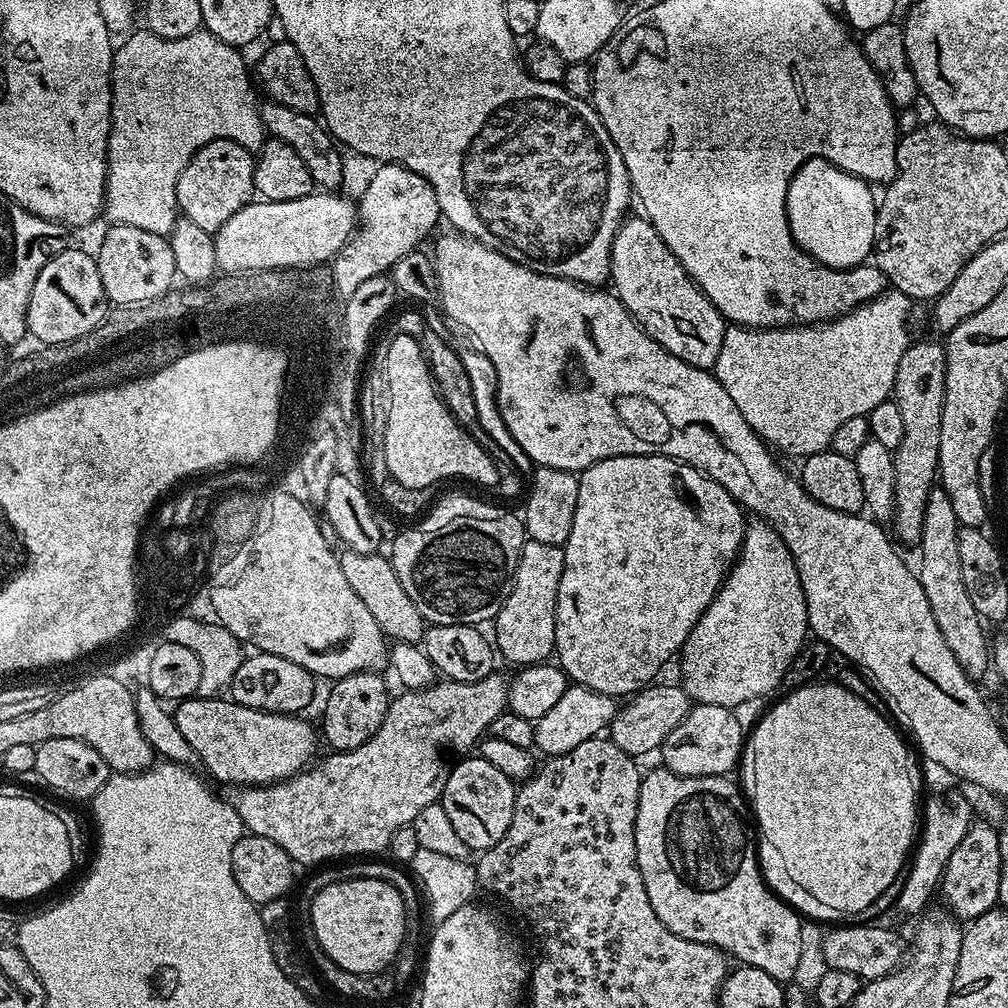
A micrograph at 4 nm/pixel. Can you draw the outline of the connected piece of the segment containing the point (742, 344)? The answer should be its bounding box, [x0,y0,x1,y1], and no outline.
[714,290,914,456]

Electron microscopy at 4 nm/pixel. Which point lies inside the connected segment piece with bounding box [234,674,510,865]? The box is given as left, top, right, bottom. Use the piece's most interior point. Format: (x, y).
(349, 805)

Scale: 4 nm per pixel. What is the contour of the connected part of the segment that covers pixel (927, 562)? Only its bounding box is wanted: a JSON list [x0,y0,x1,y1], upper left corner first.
[916,486,991,680]

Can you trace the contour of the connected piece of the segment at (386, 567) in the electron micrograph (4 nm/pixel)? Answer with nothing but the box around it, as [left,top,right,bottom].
[339,550,426,644]

